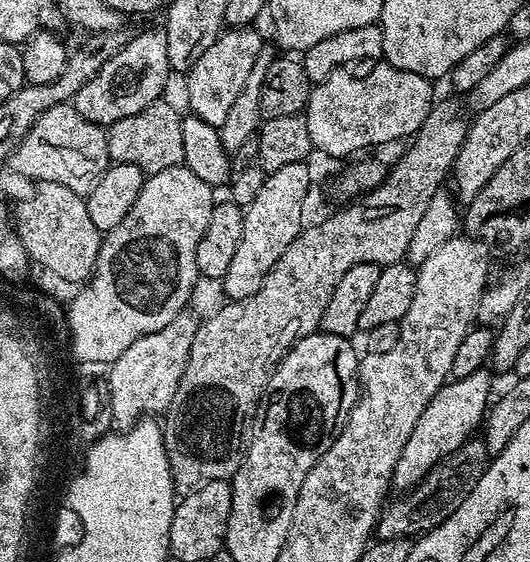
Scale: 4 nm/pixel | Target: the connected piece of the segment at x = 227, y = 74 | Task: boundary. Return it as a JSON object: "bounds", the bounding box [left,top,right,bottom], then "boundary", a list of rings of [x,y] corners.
{"bounds":[187,27,265,127],"boundary":[[[231,27],[220,33],[219,37],[192,63],[187,77],[187,101],[191,104],[190,112],[196,117],[205,119],[205,123],[218,127],[225,123],[229,110],[237,95],[241,95],[241,87],[249,80],[249,71],[253,71],[253,63],[257,63],[257,55],[265,47],[263,37],[255,27]]]}

